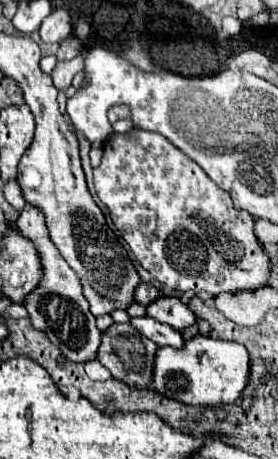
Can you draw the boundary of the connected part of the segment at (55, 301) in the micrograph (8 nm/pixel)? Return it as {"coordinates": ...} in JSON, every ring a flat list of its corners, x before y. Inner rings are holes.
{"coordinates":[[25,204,19,220,17,220,17,228,23,236,27,236,31,242,35,242,39,254,41,254,41,264,45,270,45,278,41,280,41,286,37,286,37,290,33,290,35,294,29,294,29,298,25,298,25,308,31,316,31,322,37,330,45,332,47,338,59,346,59,350,63,352,65,358,69,358,71,362,87,362,97,358,97,348,101,344,101,330,95,324,95,316,89,312,89,302,85,302,85,296,81,292,81,284,77,282,77,274,73,274,73,270,67,266,67,262,61,258,61,254,55,250,53,242,47,236,45,230,45,216,43,212,33,206,33,204]]}

